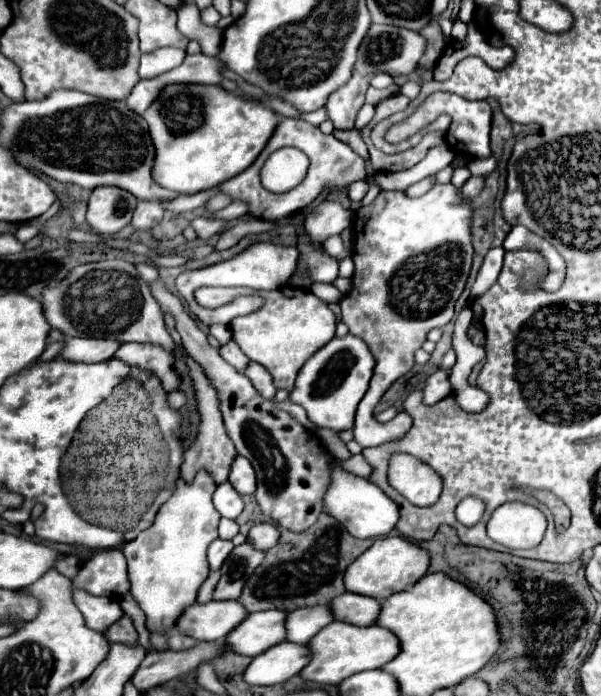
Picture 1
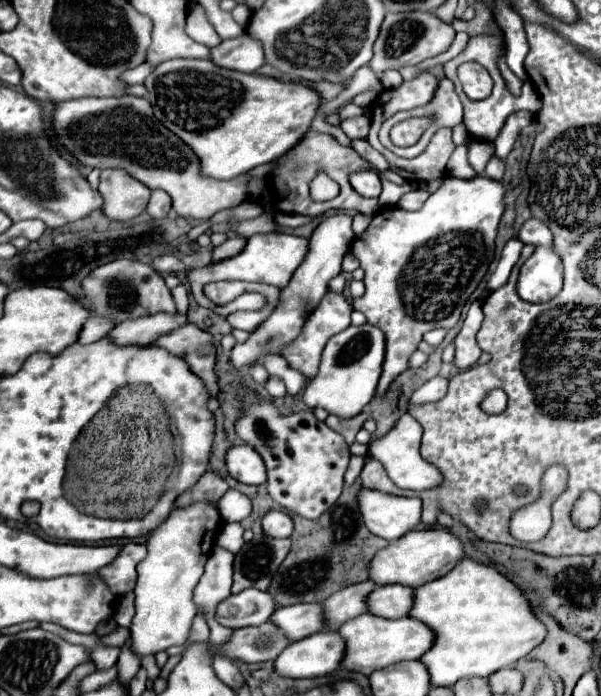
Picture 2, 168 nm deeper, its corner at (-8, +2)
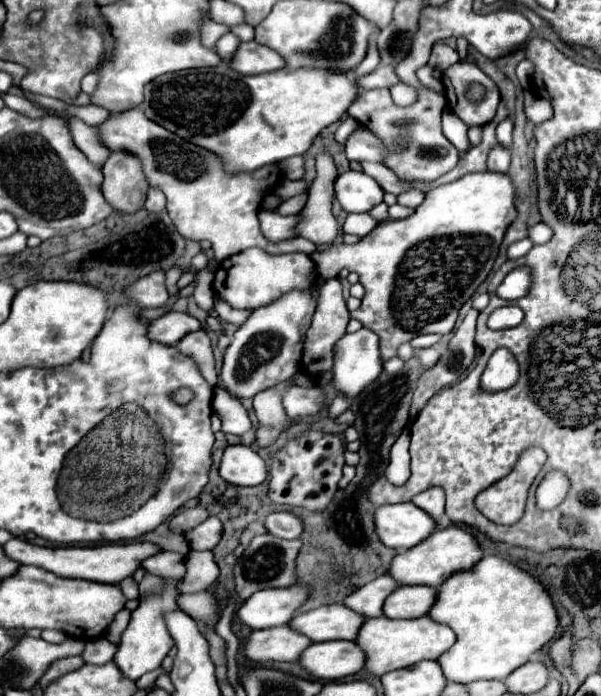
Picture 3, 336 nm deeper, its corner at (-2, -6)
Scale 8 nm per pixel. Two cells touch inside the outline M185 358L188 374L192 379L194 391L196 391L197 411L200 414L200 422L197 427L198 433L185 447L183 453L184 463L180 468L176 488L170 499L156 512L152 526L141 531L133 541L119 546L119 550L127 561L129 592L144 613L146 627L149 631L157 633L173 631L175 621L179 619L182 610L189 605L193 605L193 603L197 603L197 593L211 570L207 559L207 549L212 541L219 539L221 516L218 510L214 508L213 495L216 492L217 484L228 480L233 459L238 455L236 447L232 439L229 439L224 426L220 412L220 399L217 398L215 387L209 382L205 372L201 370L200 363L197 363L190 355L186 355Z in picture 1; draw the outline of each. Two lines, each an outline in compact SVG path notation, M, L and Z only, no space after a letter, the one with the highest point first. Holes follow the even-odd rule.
M185 356L188 374L192 379L194 391L196 391L196 407L200 414L200 422L197 427L197 435L191 440L183 453L183 461L180 468L180 476L185 482L192 482L199 470L208 470L212 474L216 484L227 481L232 468L233 459L238 455L232 439L229 439L228 432L224 426L222 414L220 412L220 399L217 398L217 391L212 383L201 370L200 363L197 363L192 356Z
M208 470L196 472L192 482L185 482L185 479L179 476L172 496L156 512L152 526L141 531L133 541L119 546L127 561L129 592L143 611L149 631L157 633L173 631L175 621L179 619L182 610L197 603L197 593L211 570L207 549L212 541L219 539L221 516L213 504L216 488L217 484Z

